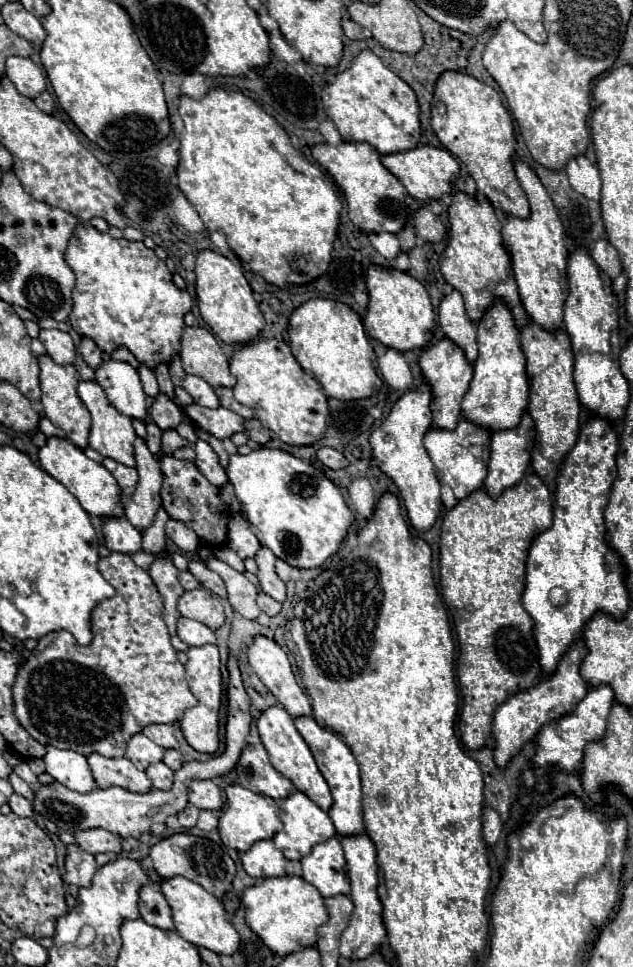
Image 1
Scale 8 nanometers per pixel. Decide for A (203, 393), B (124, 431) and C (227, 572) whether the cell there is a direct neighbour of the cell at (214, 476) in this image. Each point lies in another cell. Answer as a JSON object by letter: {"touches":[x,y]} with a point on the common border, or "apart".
{"A":"apart","B":"apart","C":"apart"}

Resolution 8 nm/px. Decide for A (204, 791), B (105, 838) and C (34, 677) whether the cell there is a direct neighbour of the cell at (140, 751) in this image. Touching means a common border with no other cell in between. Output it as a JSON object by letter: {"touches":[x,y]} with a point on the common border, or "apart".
{"A":"apart","B":"apart","C":{"touches":[128,741]}}

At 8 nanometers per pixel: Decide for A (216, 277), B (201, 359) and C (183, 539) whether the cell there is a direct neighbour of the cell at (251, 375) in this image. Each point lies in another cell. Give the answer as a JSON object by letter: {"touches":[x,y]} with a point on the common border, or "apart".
{"A":{"touches":[248,341]},"B":{"touches":[234,378]},"C":"apart"}

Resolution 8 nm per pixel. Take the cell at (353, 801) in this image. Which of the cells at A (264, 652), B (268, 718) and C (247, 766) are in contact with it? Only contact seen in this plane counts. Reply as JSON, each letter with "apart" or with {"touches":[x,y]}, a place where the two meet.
{"A":{"touches":[302,716]},"B":{"touches":[315,761]},"C":"apart"}

